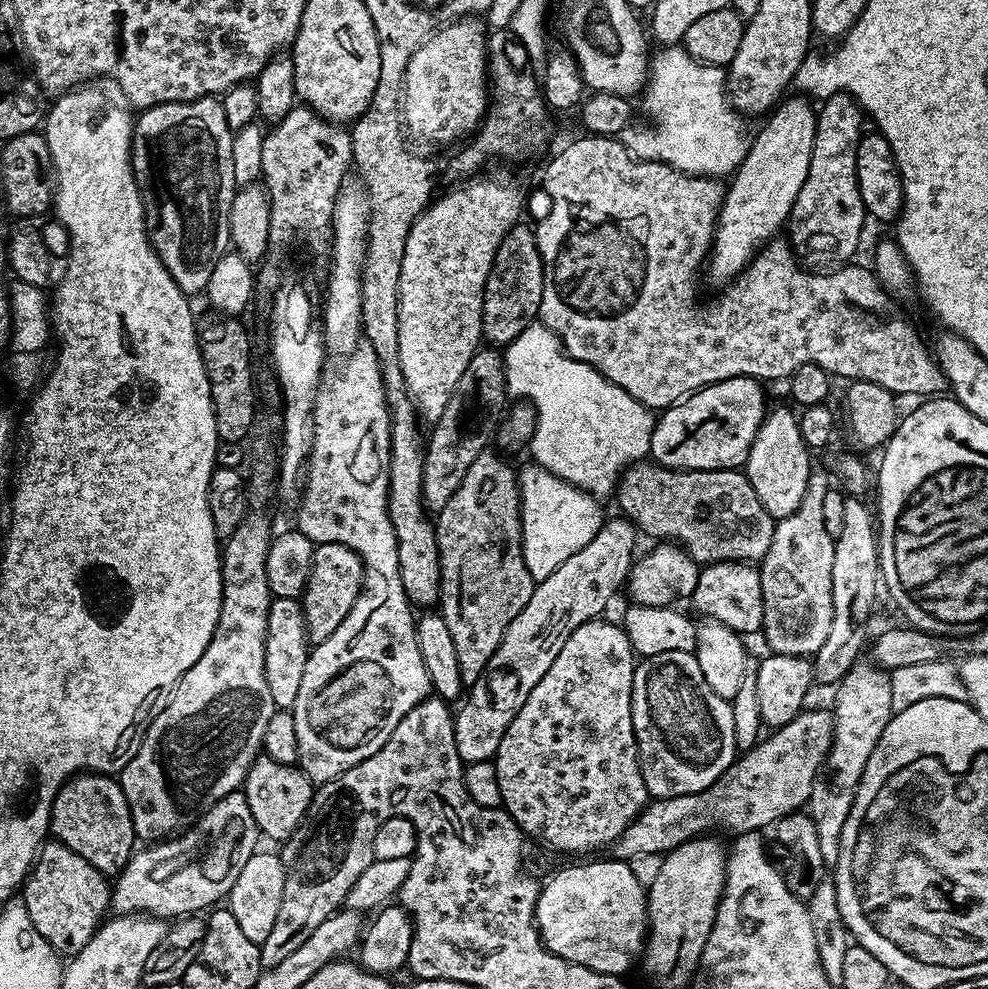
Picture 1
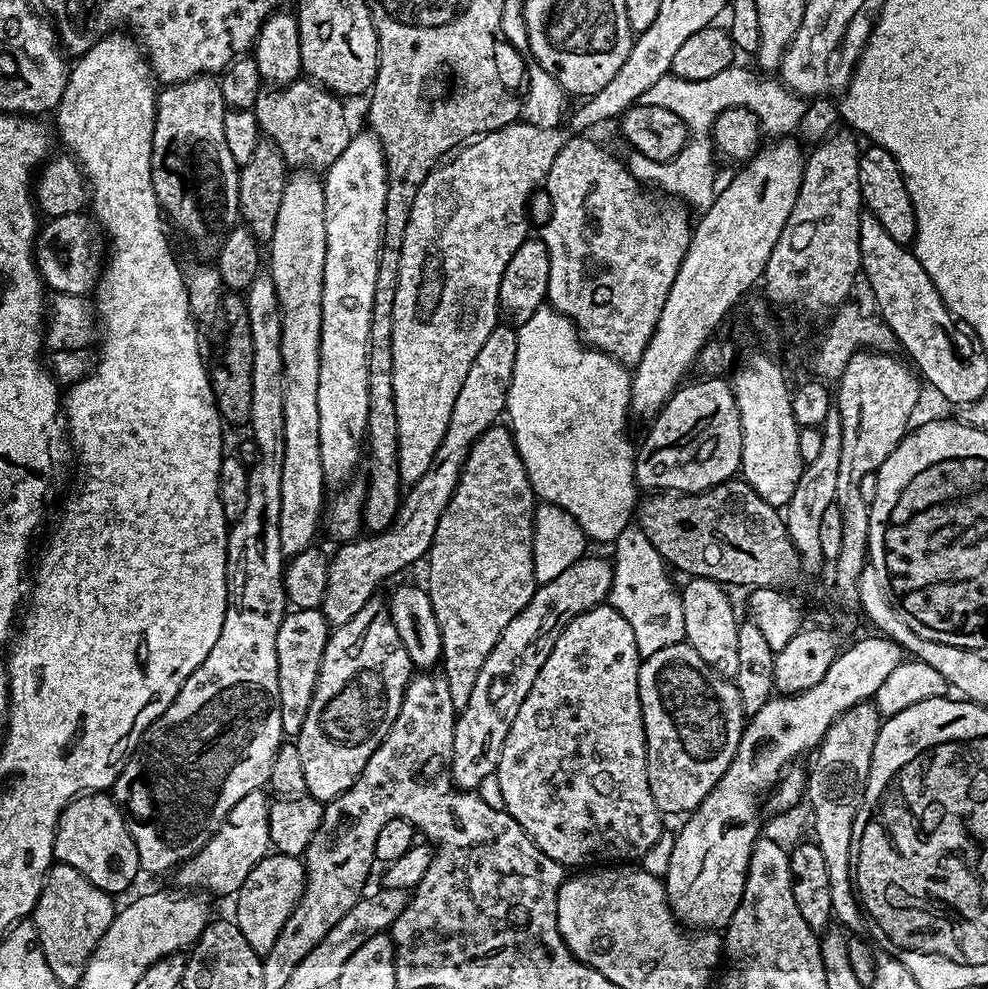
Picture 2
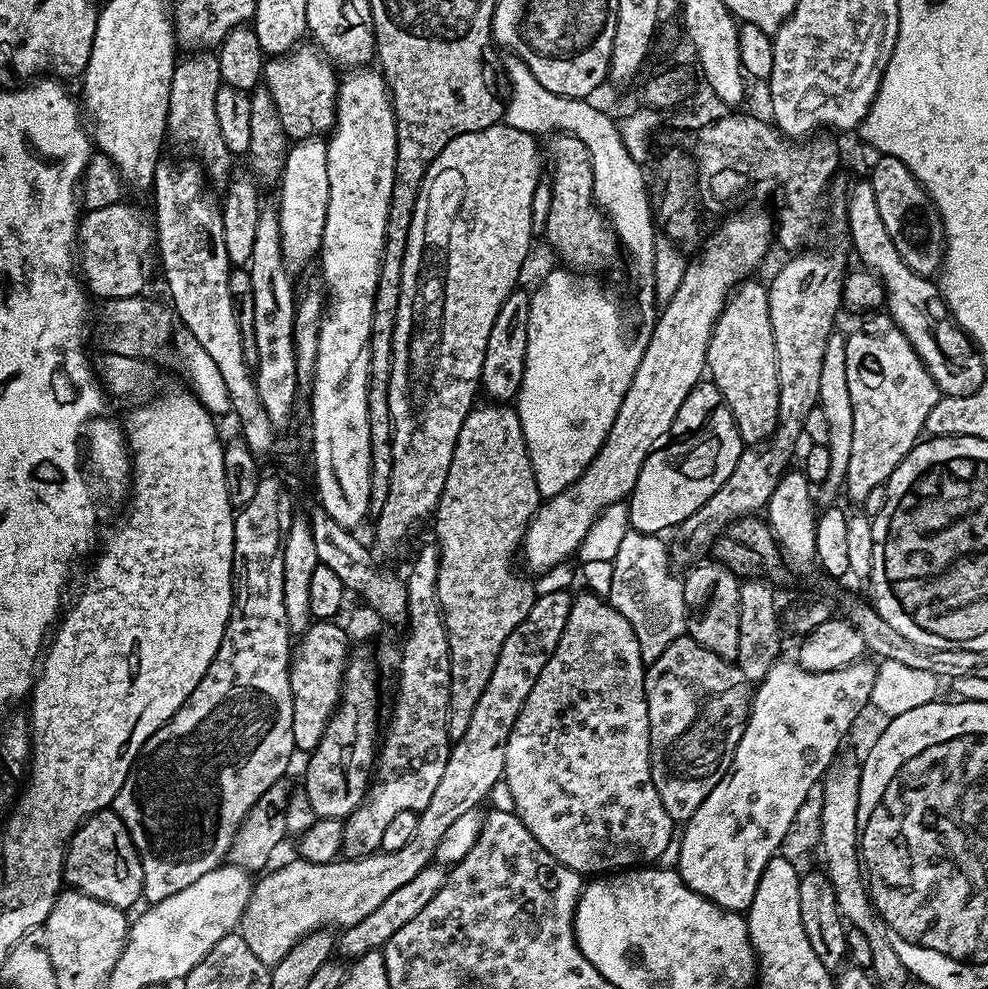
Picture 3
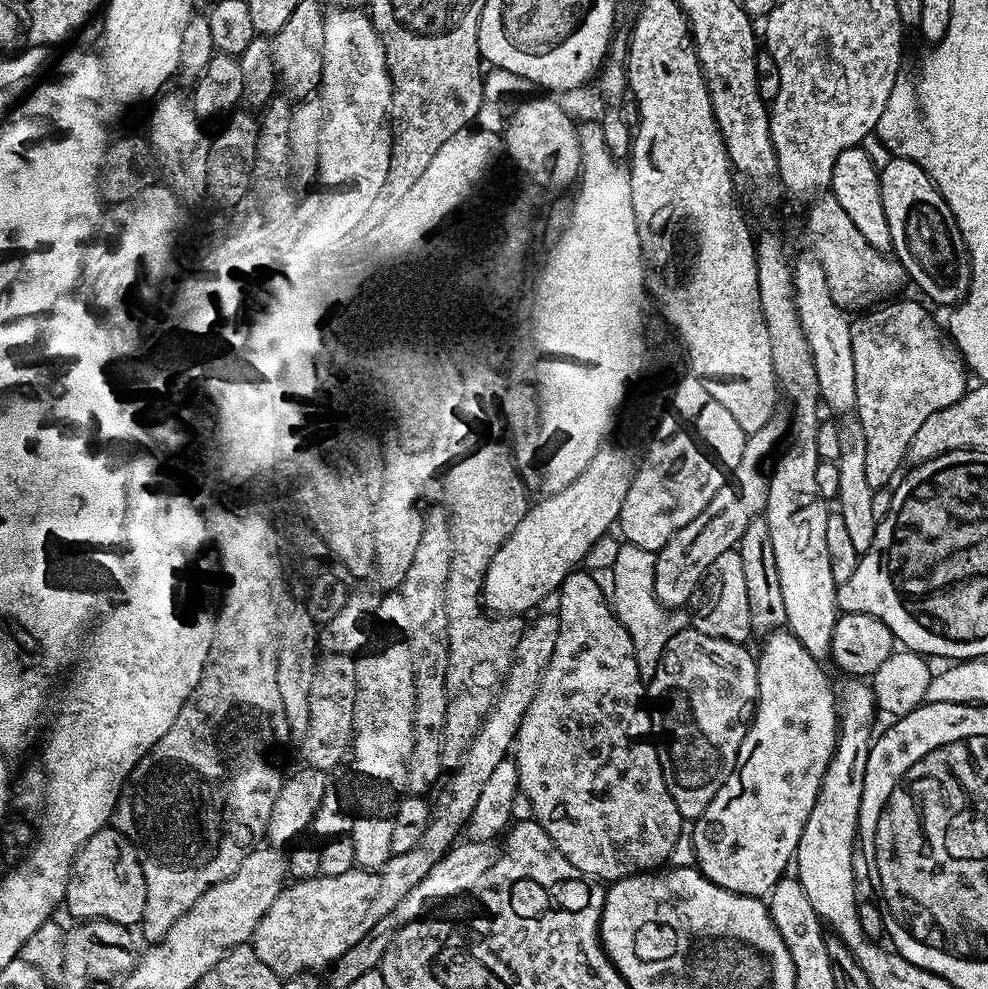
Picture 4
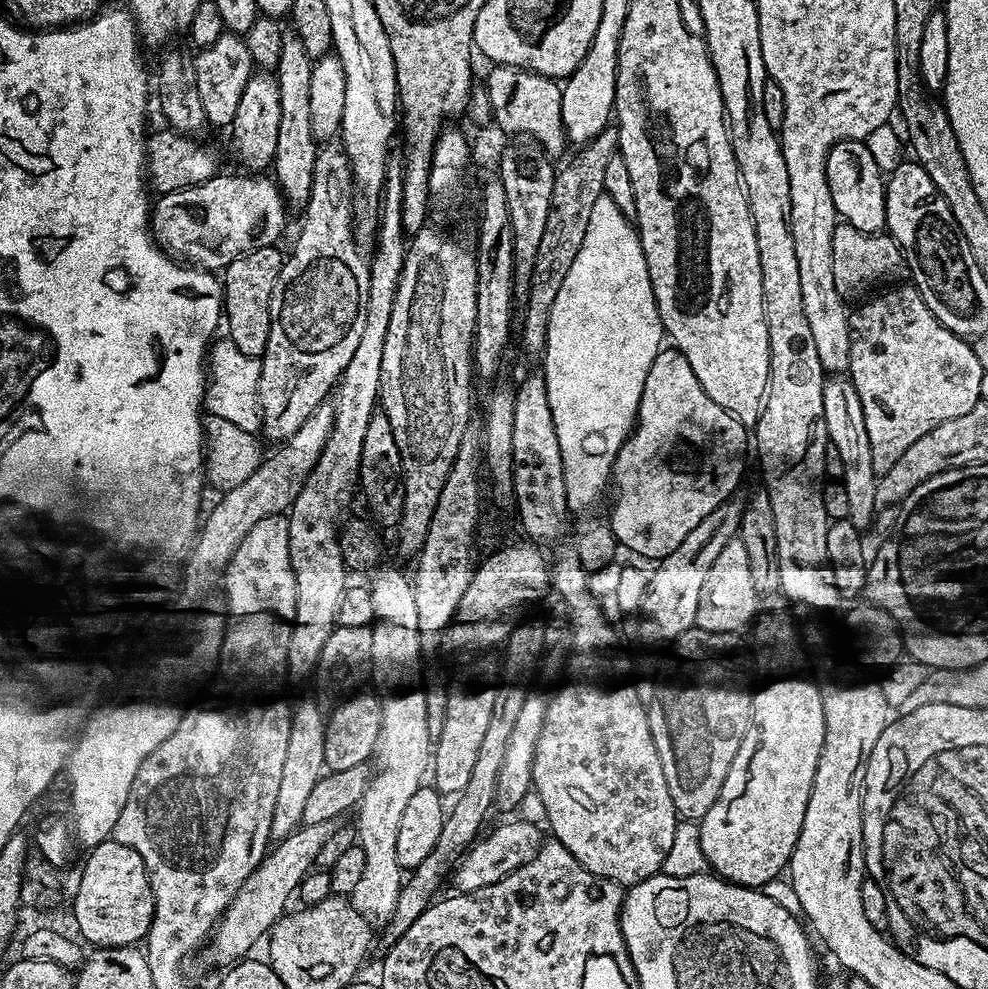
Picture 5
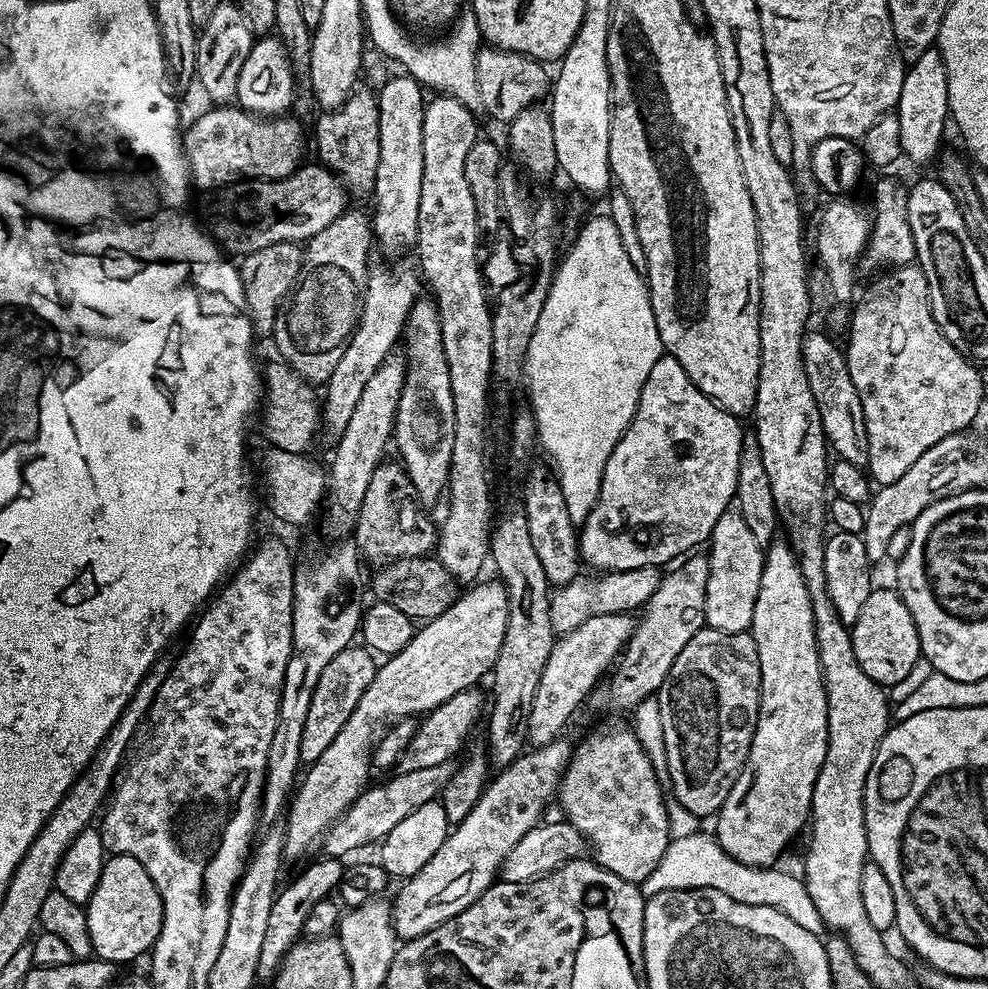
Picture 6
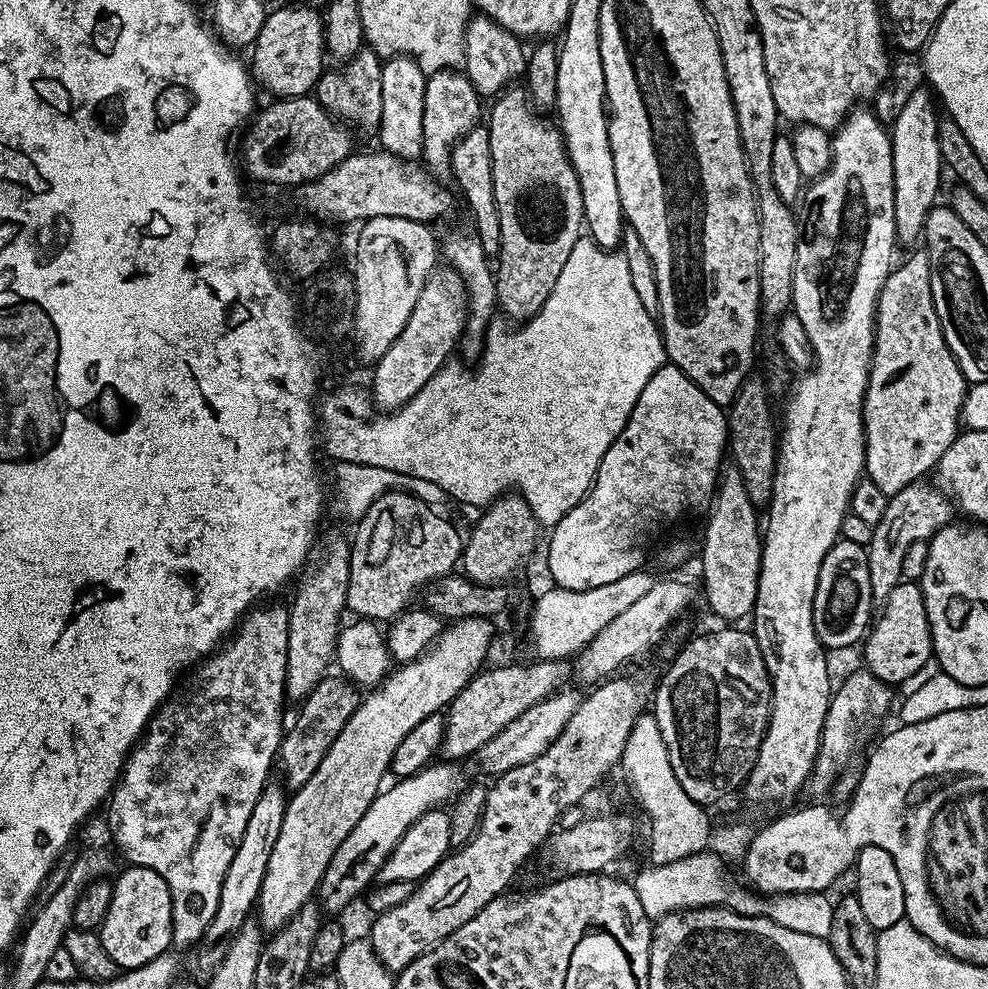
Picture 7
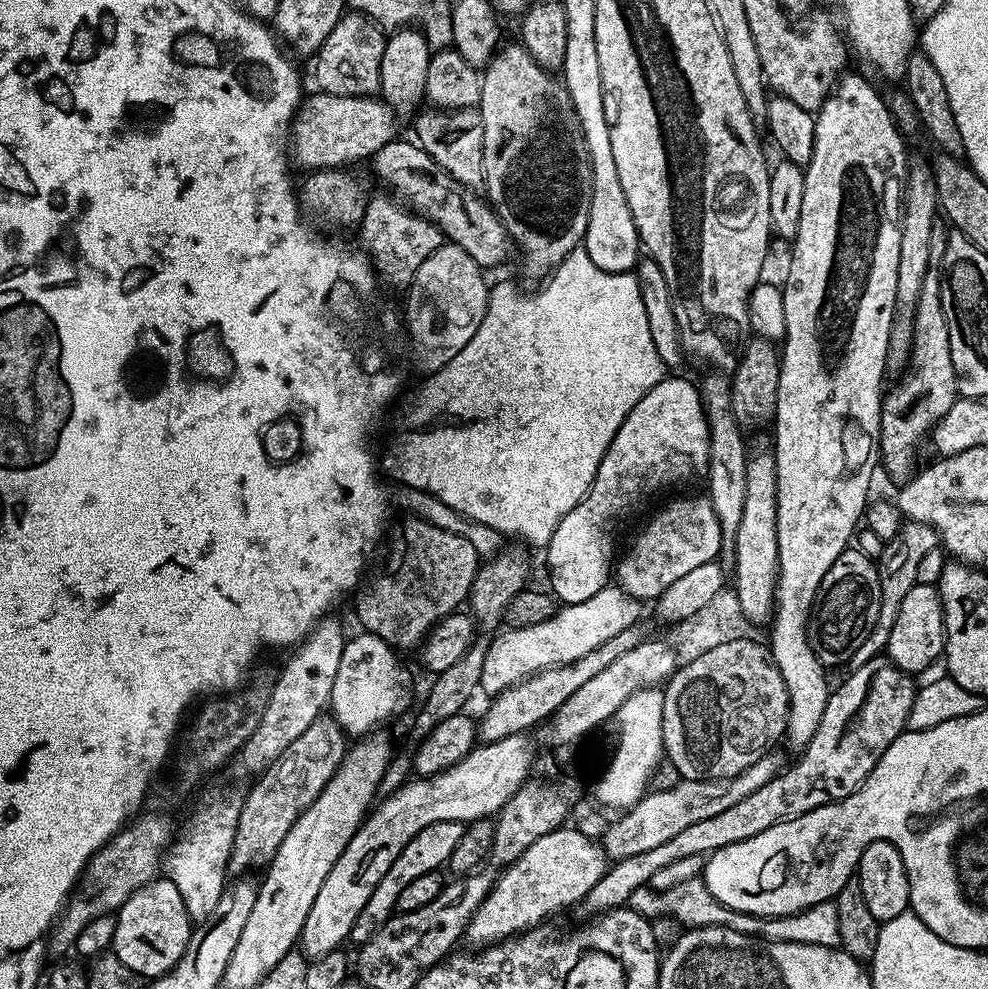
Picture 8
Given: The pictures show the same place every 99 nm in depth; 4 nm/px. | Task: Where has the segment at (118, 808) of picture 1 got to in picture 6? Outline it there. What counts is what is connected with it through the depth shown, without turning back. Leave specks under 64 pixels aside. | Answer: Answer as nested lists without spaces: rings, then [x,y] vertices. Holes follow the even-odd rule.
[[[112,854],[104,861],[98,886],[86,905],[86,926],[90,930],[93,953],[113,966],[151,953],[162,930],[162,898],[158,886],[146,874],[146,866],[133,856]]]

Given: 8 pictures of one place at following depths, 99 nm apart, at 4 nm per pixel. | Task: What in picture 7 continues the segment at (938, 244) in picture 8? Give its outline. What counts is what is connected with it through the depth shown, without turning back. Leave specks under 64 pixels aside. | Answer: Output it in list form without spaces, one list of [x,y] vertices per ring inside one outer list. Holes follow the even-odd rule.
[[[926,254],[908,256],[904,264],[897,263],[888,273],[886,282],[878,294],[876,303],[876,341],[872,347],[872,365],[868,367],[868,389],[864,395],[864,470],[867,479],[872,480],[888,497],[906,486],[917,483],[921,478],[933,471],[939,464],[942,454],[955,442],[962,431],[962,413],[964,410],[964,393],[966,381],[954,354],[948,348],[942,326],[938,322],[938,314],[934,310],[934,298],[930,290],[930,258]]]

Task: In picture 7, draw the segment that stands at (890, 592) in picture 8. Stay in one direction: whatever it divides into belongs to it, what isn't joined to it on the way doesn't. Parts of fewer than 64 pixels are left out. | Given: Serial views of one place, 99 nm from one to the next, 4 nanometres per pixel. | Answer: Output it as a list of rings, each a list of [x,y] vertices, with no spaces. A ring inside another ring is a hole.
[[[928,482],[911,484],[890,496],[882,522],[873,527],[872,540],[866,545],[873,605],[883,606],[886,598],[890,598],[890,590],[902,582],[902,558],[906,558],[906,550],[910,550],[914,542],[931,540],[939,528],[953,519],[954,508],[949,497],[935,483],[924,483]]]

